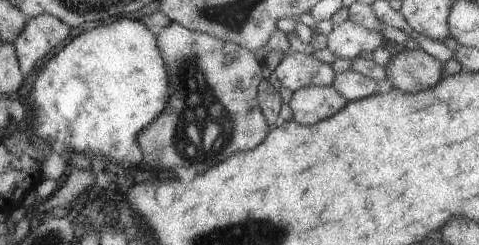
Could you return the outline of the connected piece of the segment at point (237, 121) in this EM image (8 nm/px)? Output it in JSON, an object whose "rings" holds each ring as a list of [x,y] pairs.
{"rings":[[[176,21],[160,28],[156,32],[156,38],[161,55],[165,58],[174,92],[167,106],[170,110],[166,109],[154,122],[138,133],[138,144],[142,147],[148,166],[152,166],[154,170],[194,166],[202,174],[208,171],[206,168],[224,162],[224,154],[226,158],[230,158],[240,150],[250,150],[264,142],[264,138],[272,130],[259,101],[260,86],[265,80],[262,76],[264,60],[258,60],[254,52],[238,43],[227,43],[210,33],[194,32]]]}

